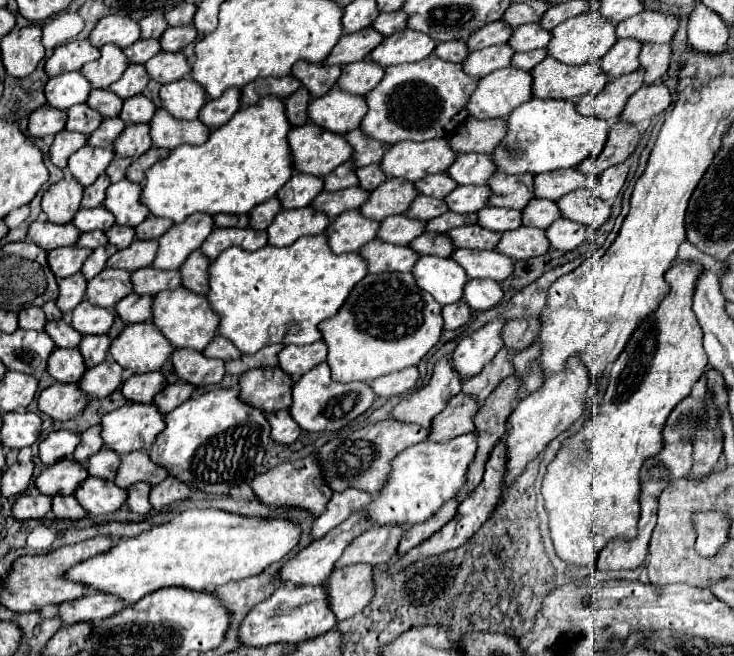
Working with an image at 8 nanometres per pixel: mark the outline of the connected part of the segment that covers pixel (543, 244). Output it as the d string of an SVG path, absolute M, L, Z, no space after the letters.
M519 227L515 231L505 231L499 239L497 251L511 257L513 261L539 257L549 251L549 243L543 229Z

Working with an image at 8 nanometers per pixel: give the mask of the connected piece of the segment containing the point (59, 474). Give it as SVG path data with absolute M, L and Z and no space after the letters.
M63 459L55 463L53 467L47 467L37 479L35 485L43 495L55 497L55 495L73 495L79 483L89 473L83 469L81 463L75 463L71 459Z

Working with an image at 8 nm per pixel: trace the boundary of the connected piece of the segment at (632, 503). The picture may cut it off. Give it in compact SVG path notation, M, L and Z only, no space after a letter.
M679 261L667 271L669 293L663 303L639 323L631 341L627 341L623 353L615 359L609 373L609 387L603 397L603 407L593 423L585 423L583 429L567 439L555 459L549 463L547 475L543 477L541 495L545 499L545 509L549 513L549 531L555 551L561 559L575 565L595 565L599 551L613 539L625 537L633 539L639 523L639 469L643 459L653 457L663 447L661 429L671 413L671 409L691 393L693 385L707 367L707 355L703 353L703 329L699 329L697 317L693 313L693 293L703 267L699 261Z

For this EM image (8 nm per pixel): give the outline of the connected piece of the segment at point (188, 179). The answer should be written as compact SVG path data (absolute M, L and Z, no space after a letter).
M263 97L263 101L241 107L229 123L211 131L209 139L203 145L181 145L169 153L163 161L157 161L145 175L141 203L149 209L155 217L167 217L173 223L185 221L191 213L227 213L227 215L247 215L259 203L275 197L281 185L293 175L291 167L291 153L287 145L287 133L291 125L285 117L283 101L277 97Z

